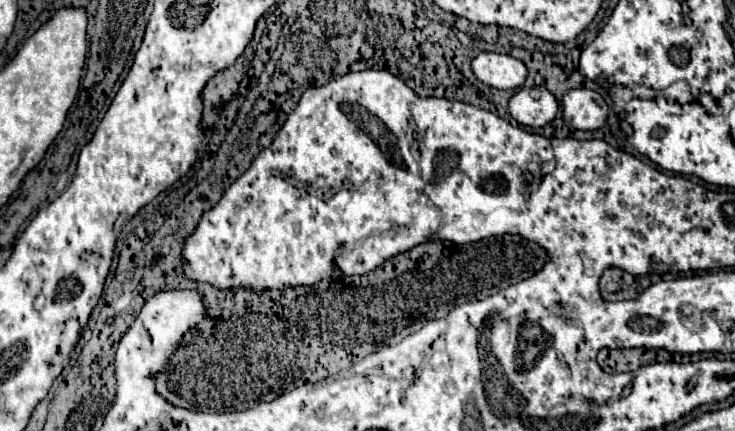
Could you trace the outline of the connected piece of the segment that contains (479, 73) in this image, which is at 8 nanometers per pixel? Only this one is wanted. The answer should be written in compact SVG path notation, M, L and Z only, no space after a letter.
M480 53L472 61L472 71L482 83L504 91L522 87L528 75L528 69L522 61L500 53Z

